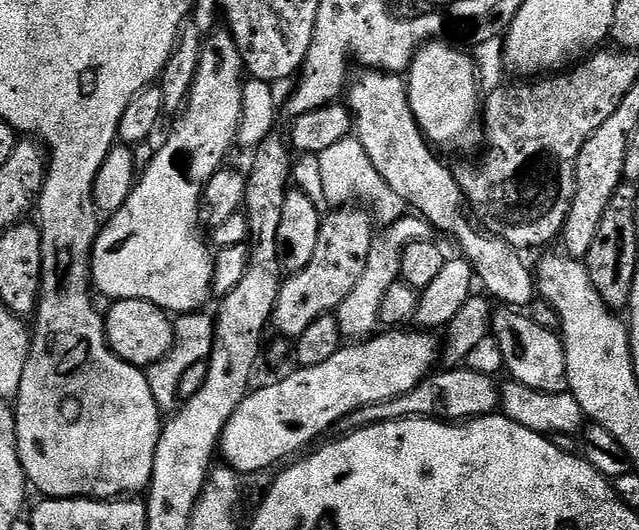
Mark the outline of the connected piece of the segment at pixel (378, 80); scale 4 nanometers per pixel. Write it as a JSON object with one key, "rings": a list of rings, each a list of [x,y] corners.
{"rings":[[[365,70],[360,73],[362,76],[357,81],[354,79],[347,88],[347,107],[353,113],[355,125],[355,139],[367,150],[367,158],[375,165],[375,170],[383,174],[383,182],[403,198],[403,202],[416,215],[422,216],[428,224],[433,225],[438,233],[450,232],[455,243],[461,247],[460,255],[469,261],[473,267],[473,275],[486,288],[494,301],[506,307],[525,308],[535,298],[535,272],[532,267],[525,265],[525,260],[520,251],[509,245],[503,238],[491,236],[482,230],[472,219],[461,213],[463,209],[464,196],[461,187],[457,182],[454,169],[448,168],[439,157],[436,156],[421,128],[415,122],[415,114],[411,114],[411,102],[409,101],[409,90],[406,81],[396,72],[378,72],[376,70]]]}

